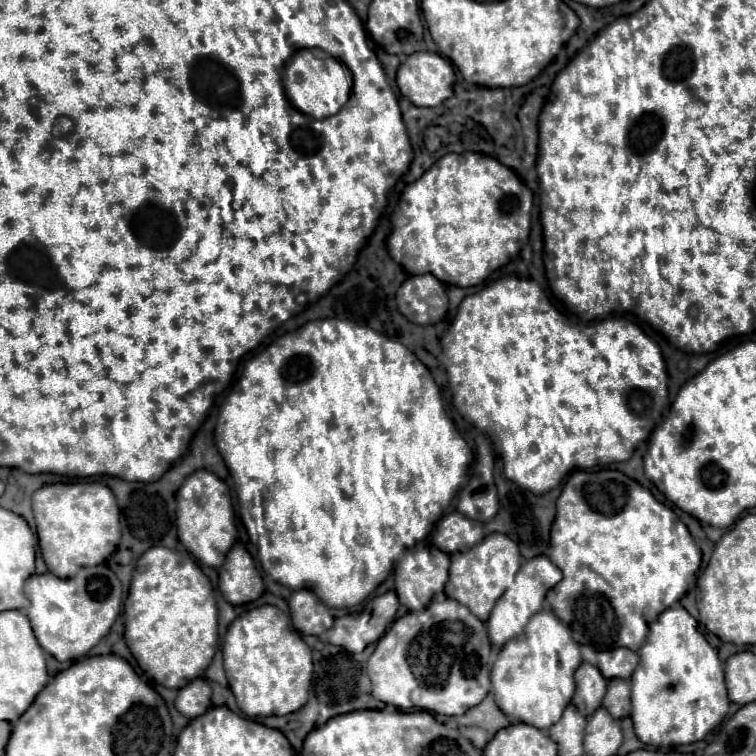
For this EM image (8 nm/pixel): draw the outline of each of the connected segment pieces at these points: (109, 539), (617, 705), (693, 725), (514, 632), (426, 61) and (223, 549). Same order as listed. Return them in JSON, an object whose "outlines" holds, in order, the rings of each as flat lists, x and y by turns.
{"outlines":[[[99,482,47,484,33,494,33,514,43,560,59,578,71,578,83,566,103,564,121,540,117,500,109,486]],[[621,678,609,680,607,694,603,698,603,706,617,720,629,716,629,710,631,710,631,706,629,706,629,682,621,680]],[[671,606,659,614,657,620,649,622,647,642,639,650,639,666,631,678,631,720,637,738,643,744,669,748,677,744,691,744,703,740,727,714,729,698,723,680,723,664,717,656,717,650,709,646,705,636,697,628,697,620,683,608]],[[537,556,527,560,521,570,515,576,515,582,509,590,505,590,505,594,497,600,489,620,487,620,487,630,489,630,489,638,493,644,503,646,505,642,509,642,511,638,519,636,527,624,527,620,541,610,543,598,547,594,549,588,553,588,557,582,561,580,561,570,547,558,547,556]],[[417,52,397,70,397,86,415,106,439,106,453,96,455,72,447,58,435,52]],[[197,470,185,478,177,490,177,532,179,542,205,566,219,568,225,560,227,550,233,546,237,530,233,524,233,506,231,494,223,480,213,472]]]}

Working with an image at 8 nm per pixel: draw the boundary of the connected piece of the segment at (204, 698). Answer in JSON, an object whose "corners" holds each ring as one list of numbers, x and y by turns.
{"corners":[[195,678,193,682,189,682,189,686,185,686,177,692,175,706,187,718,197,718,197,716,205,714,207,708,211,706,209,682,205,678]]}

